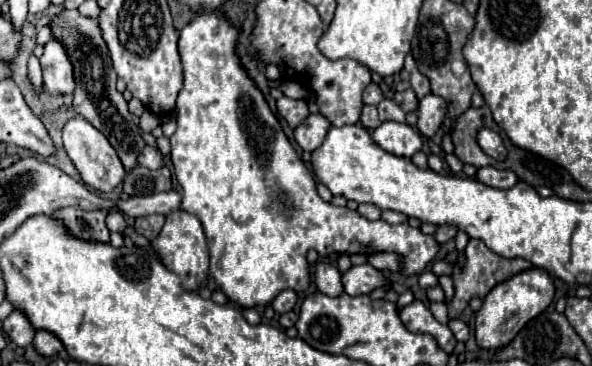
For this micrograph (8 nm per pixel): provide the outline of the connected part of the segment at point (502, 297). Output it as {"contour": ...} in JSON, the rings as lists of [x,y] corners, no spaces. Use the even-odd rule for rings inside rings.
{"contour":[[[530,268],[500,282],[500,286],[488,292],[488,296],[482,300],[482,308],[476,312],[476,342],[488,350],[506,346],[528,320],[550,306],[554,292],[554,280],[544,268]],[[500,324],[506,324],[506,332],[500,332]]]}

